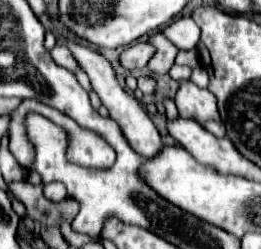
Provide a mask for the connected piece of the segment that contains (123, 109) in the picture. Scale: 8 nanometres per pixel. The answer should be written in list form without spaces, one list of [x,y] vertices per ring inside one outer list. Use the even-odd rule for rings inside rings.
[[[68,44],[68,48],[72,50],[74,58],[82,64],[84,72],[88,74],[88,78],[90,78],[90,82],[92,82],[92,86],[94,86],[94,92],[100,96],[102,104],[108,108],[110,118],[120,126],[122,136],[126,138],[126,142],[130,144],[130,148],[132,148],[136,154],[140,154],[142,158],[152,158],[152,156],[156,156],[156,154],[160,152],[160,148],[162,148],[160,134],[158,134],[156,126],[152,124],[150,116],[148,116],[148,114],[144,112],[144,108],[140,106],[140,102],[138,102],[134,96],[126,94],[126,92],[120,88],[120,84],[118,84],[118,80],[116,80],[116,74],[114,74],[114,70],[112,70],[112,66],[110,66],[110,62],[108,62],[102,54],[98,54],[96,50],[92,50],[92,48],[78,46],[78,44]]]

